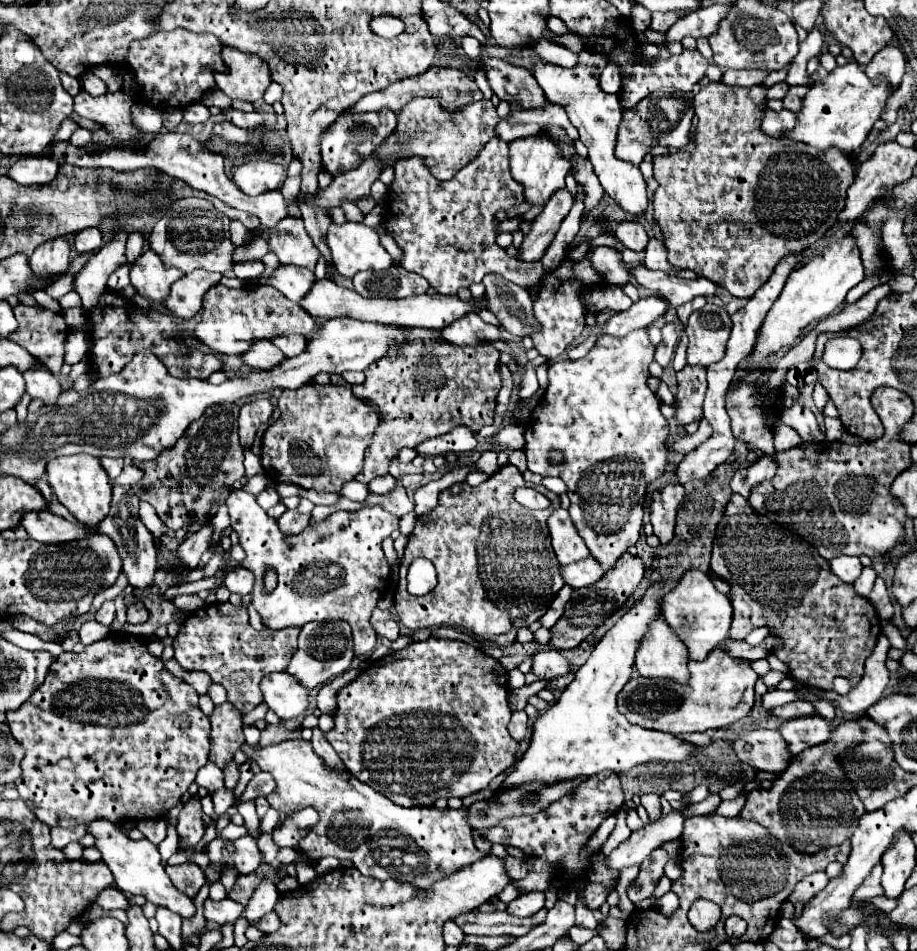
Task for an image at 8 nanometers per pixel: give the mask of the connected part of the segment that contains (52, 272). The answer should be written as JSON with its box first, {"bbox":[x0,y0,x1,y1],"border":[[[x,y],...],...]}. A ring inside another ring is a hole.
{"bbox":[29,236,73,278],"border":[[[67,236],[49,238],[29,258],[33,274],[43,278],[55,278],[63,274],[69,266],[71,250],[73,250],[73,238],[67,238]]]}

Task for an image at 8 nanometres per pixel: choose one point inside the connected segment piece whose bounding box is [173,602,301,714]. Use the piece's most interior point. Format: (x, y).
(218, 639)

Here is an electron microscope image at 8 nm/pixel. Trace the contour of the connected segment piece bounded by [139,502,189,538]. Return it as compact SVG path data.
M141 502L141 506L139 506L139 514L141 514L141 522L145 522L145 526L153 532L153 536L155 536L155 538L159 538L159 536L163 536L163 534L183 538L183 536L187 534L187 530L189 530L187 526L185 526L185 528L181 528L181 530L177 530L177 532L169 530L169 528L167 528L159 518L157 518L157 514L155 514L153 506L149 506L147 502Z

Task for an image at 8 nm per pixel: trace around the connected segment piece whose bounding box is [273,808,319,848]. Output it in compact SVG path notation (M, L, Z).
M303 808L295 816L285 818L285 822L273 830L273 840L277 846L289 846L297 848L297 842L309 834L309 828L315 826L319 814L313 808Z

